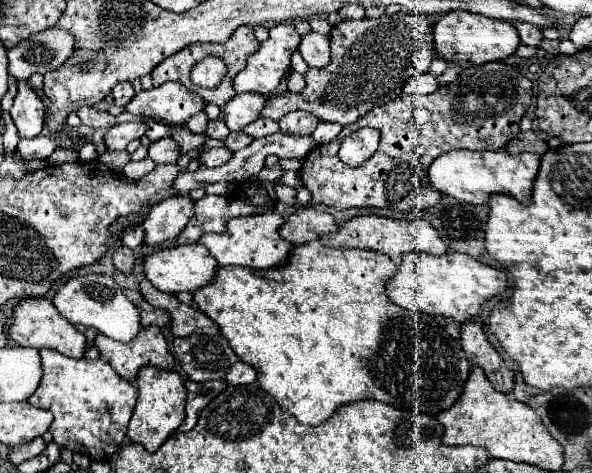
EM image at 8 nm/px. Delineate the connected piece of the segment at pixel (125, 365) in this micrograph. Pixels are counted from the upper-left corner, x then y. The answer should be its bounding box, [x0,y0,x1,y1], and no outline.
[96,326,174,382]

